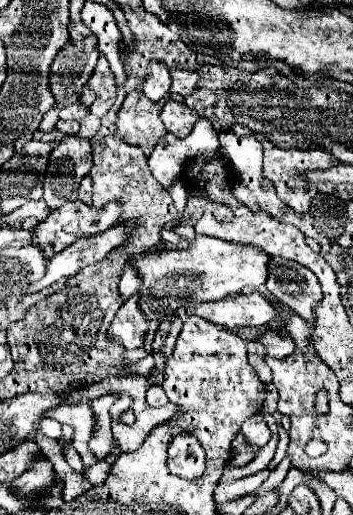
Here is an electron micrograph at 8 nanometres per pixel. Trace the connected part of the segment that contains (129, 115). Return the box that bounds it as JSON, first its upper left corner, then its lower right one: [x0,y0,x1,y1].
[117,92,167,156]

